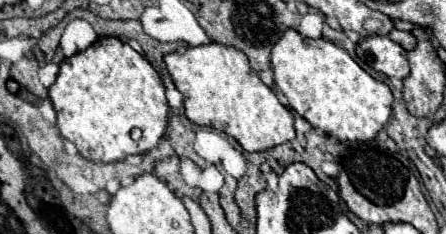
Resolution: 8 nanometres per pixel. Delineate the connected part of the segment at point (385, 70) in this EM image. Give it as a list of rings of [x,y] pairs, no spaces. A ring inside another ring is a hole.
[[[383,35],[363,37],[357,43],[355,53],[361,61],[365,61],[369,67],[375,67],[375,71],[387,77],[405,79],[409,75],[405,49],[399,43],[391,41],[389,37],[383,37]]]

